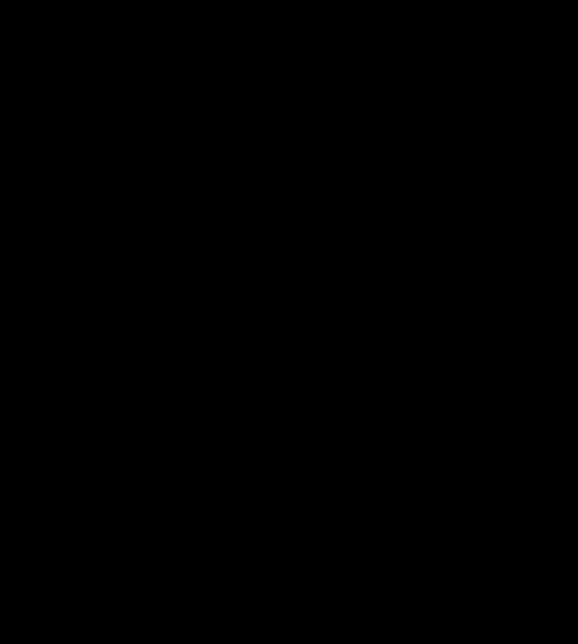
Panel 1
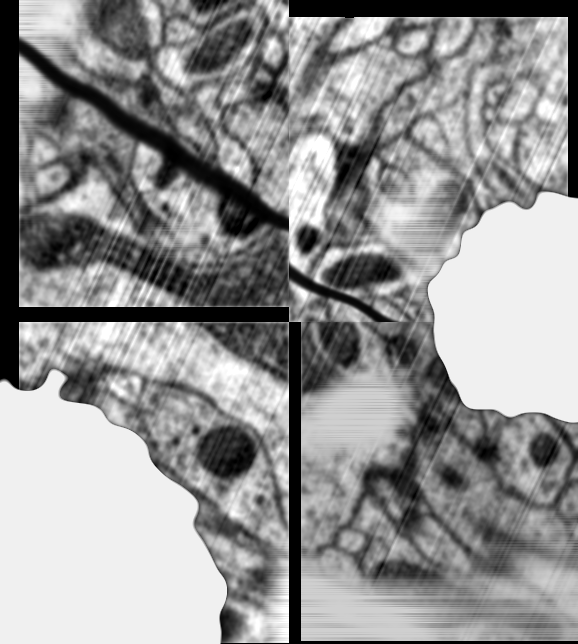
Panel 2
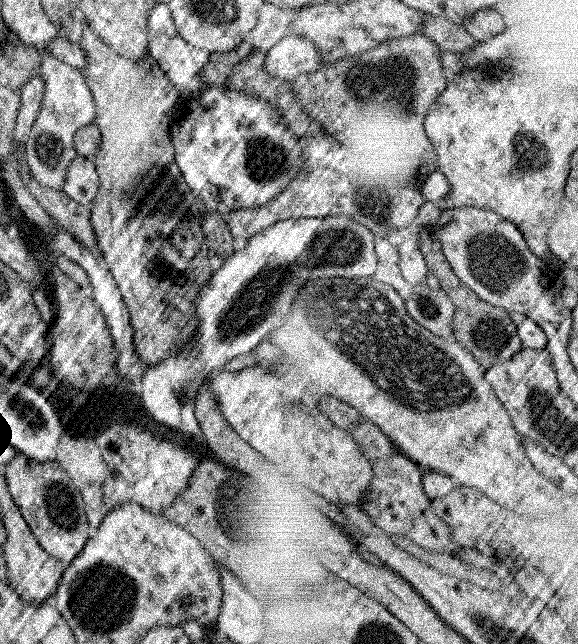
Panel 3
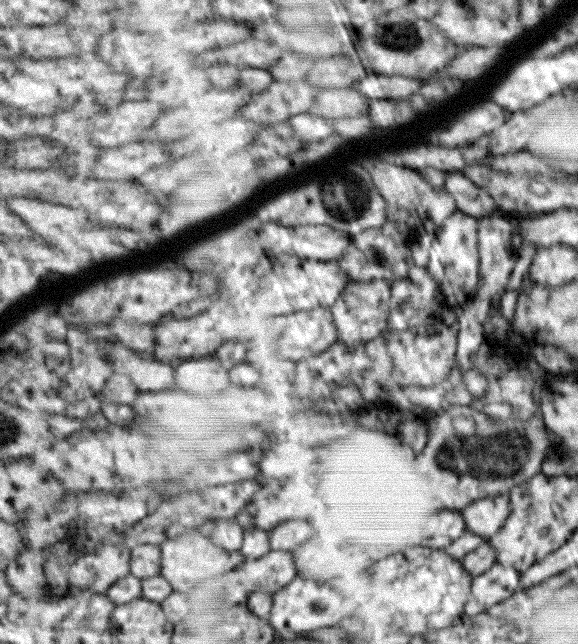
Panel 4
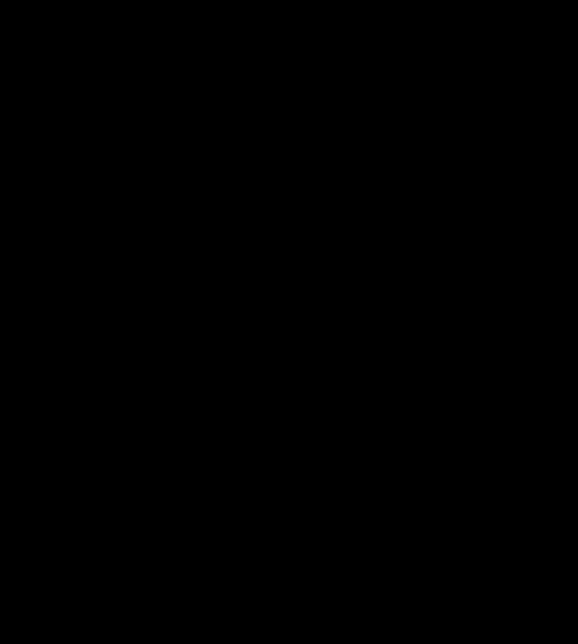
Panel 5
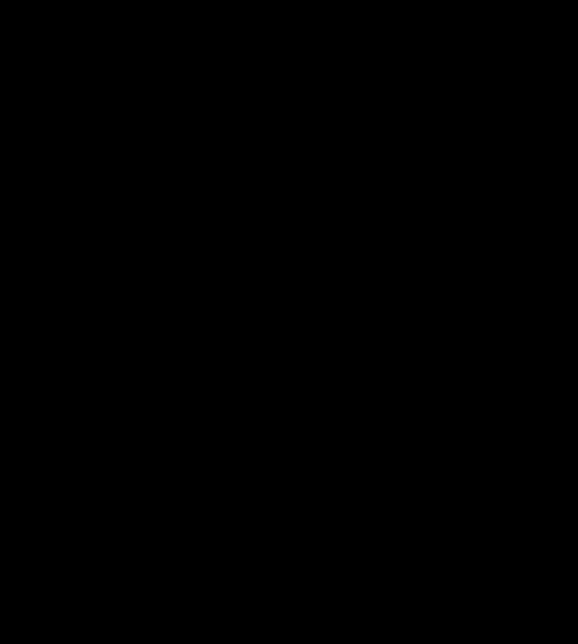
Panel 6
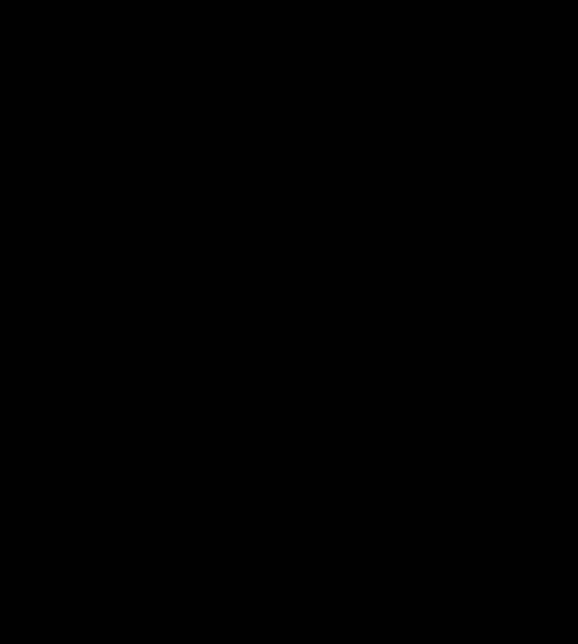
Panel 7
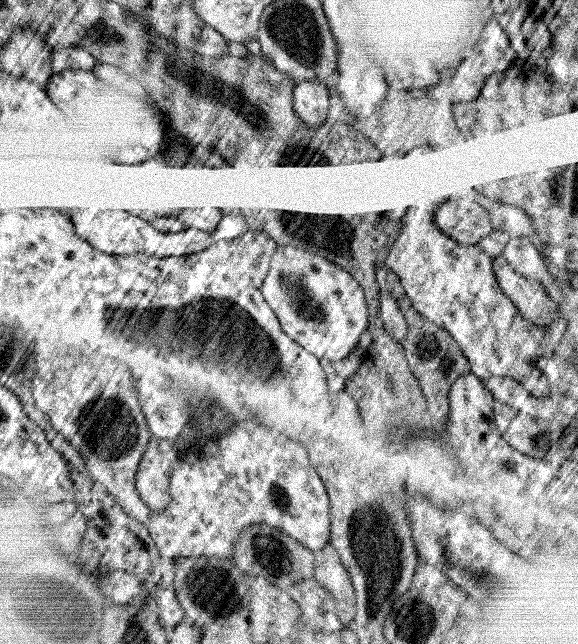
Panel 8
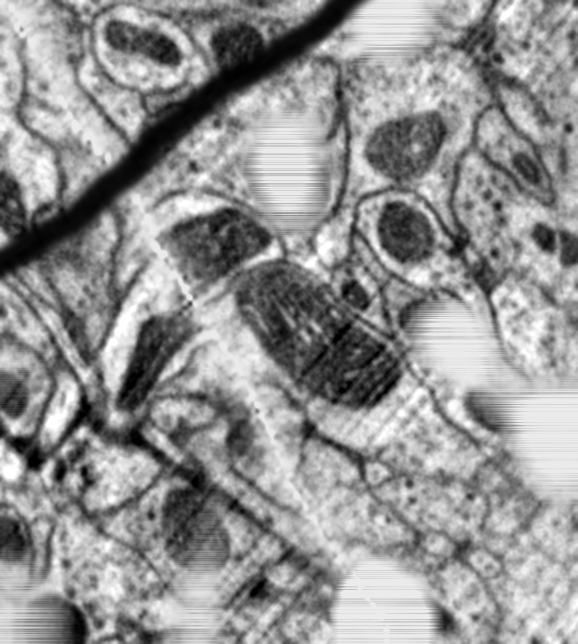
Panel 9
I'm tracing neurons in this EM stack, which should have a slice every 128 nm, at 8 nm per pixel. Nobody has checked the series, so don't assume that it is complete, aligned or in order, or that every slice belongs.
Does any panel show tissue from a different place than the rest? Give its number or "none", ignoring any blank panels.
4

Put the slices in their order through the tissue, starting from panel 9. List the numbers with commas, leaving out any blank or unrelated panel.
9, 3, 2, 8

